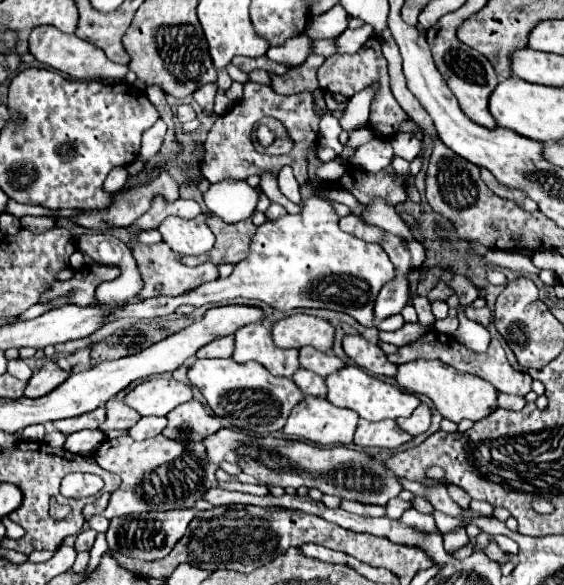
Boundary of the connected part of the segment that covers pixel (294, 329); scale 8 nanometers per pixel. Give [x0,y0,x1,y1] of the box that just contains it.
[272,315,334,351]

